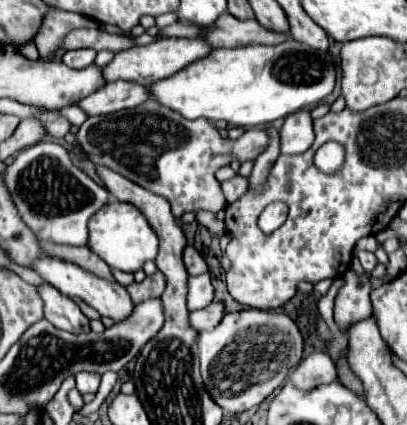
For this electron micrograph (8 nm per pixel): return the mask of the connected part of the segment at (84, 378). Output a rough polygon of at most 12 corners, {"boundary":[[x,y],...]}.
{"boundary":[[82,371],[76,375],[80,393],[96,393],[100,373]]}

